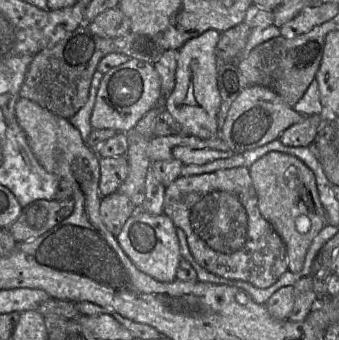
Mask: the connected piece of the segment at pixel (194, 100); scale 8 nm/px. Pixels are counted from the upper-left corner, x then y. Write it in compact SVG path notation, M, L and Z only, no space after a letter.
M210 29L188 40L178 51L176 84L174 90L163 99L165 108L181 124L188 135L200 139L212 139L220 136L217 127L217 115L221 96L217 86L218 59L215 48L221 33Z

